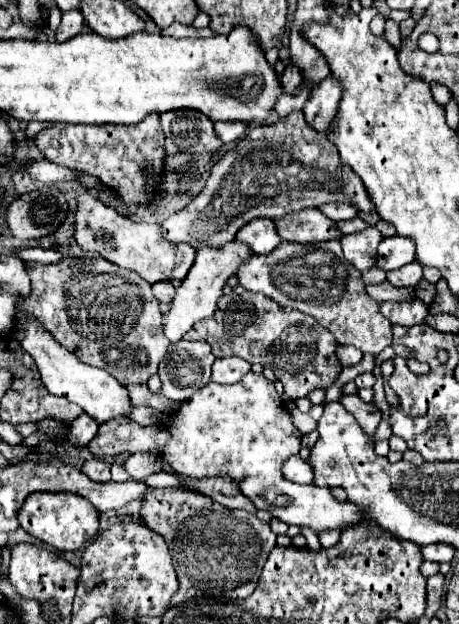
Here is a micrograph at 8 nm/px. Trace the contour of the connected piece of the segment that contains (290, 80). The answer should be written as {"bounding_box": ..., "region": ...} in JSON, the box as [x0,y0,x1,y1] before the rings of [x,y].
{"bounding_box":[281,66,301,94],"region":[[[287,66],[281,74],[281,86],[285,90],[285,94],[293,94],[293,90],[297,90],[301,86],[301,70],[297,66]]]}

